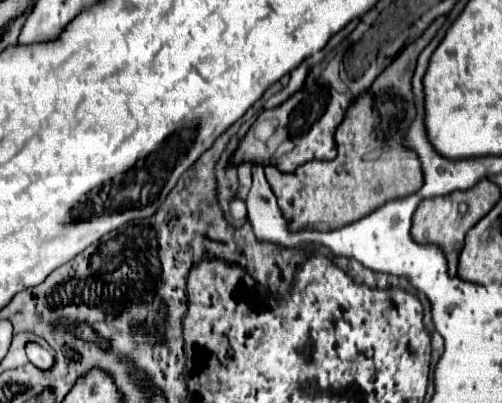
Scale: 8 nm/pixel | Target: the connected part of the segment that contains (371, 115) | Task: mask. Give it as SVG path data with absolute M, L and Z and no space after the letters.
M438 17L412 45L404 47L396 59L376 77L370 89L360 93L360 97L350 103L342 123L334 133L338 149L338 157L334 161L314 159L296 167L292 173L282 173L274 165L266 167L266 179L292 229L336 229L368 215L378 205L396 197L410 195L424 185L420 159L412 149L404 145L404 141L408 125L416 117L412 93L416 59L442 27L444 19L446 17Z

